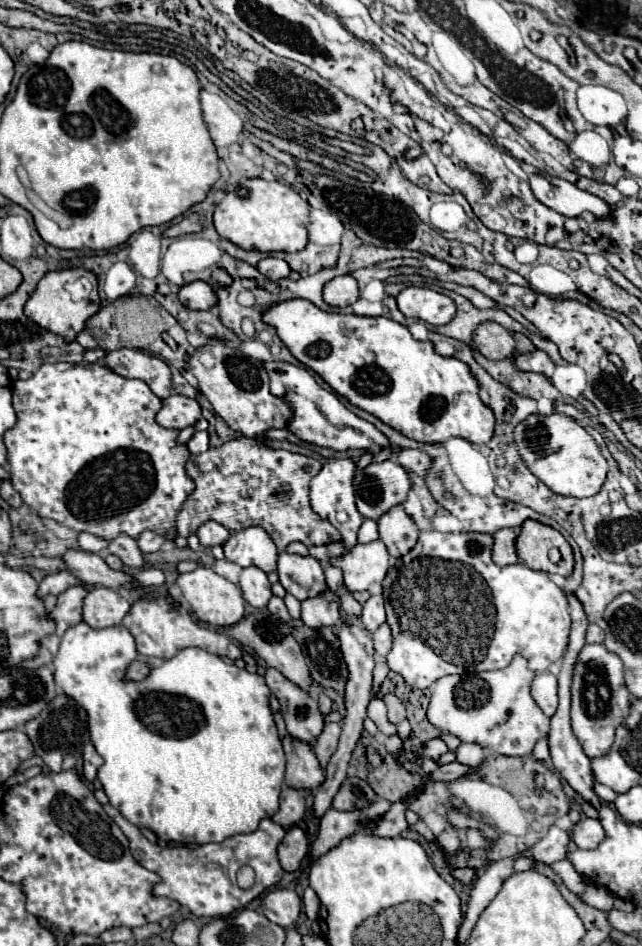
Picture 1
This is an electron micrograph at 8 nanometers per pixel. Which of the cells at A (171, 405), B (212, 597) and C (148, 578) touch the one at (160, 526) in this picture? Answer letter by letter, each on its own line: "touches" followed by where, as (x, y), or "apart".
A: touches (159, 423)
B: apart
C: apart

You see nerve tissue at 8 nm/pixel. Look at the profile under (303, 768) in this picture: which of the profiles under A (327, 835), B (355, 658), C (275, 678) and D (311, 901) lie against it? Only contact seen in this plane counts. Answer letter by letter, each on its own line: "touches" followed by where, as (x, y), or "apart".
A: apart
B: touches (323, 781)
C: touches (299, 740)
D: apart

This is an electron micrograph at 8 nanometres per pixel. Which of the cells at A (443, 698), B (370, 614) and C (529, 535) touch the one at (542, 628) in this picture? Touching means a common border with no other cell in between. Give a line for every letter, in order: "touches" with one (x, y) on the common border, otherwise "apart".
A: touches (488, 670)
B: touches (384, 606)
C: touches (539, 570)

